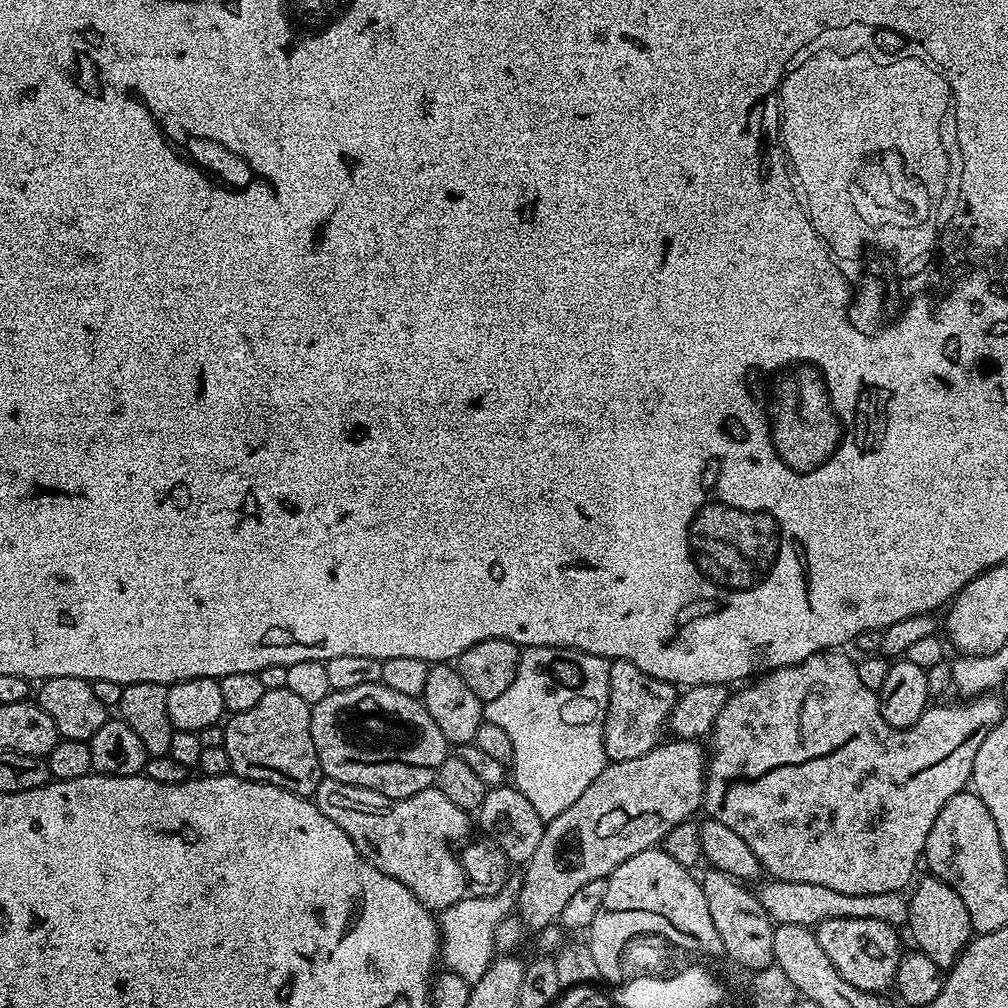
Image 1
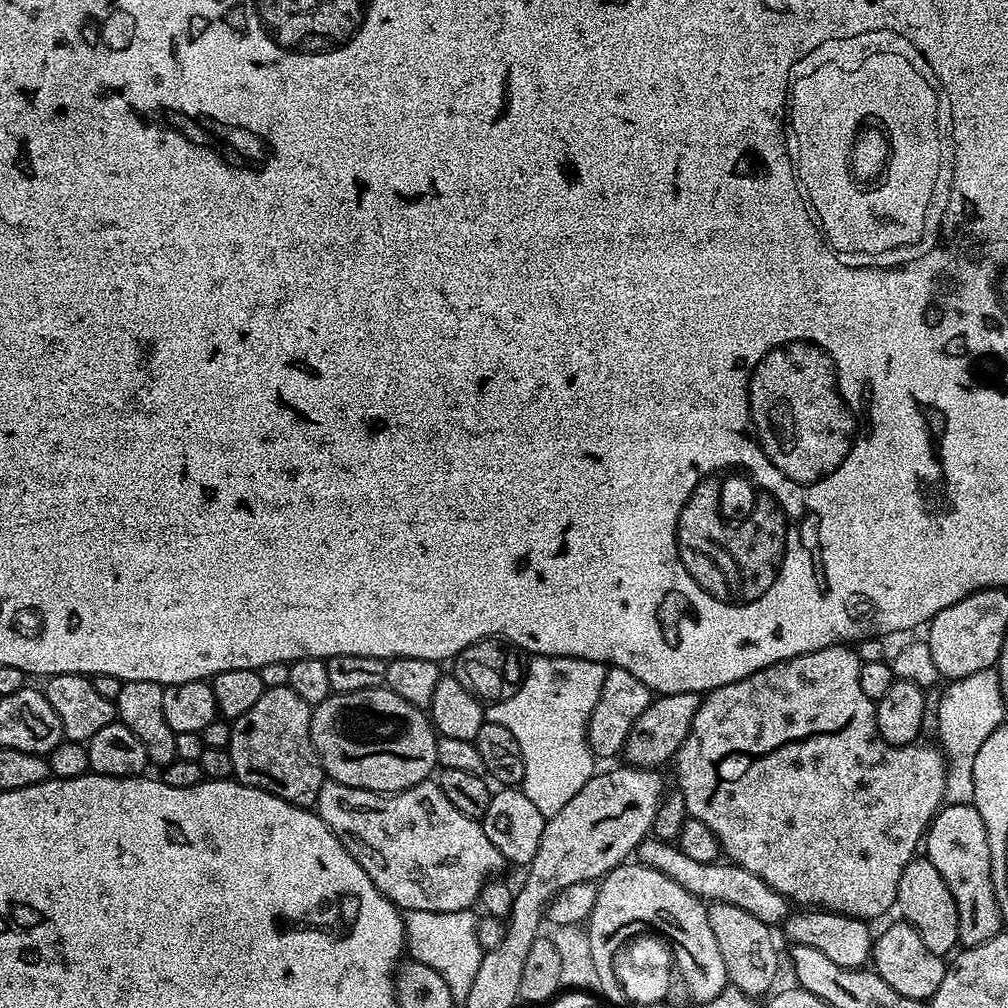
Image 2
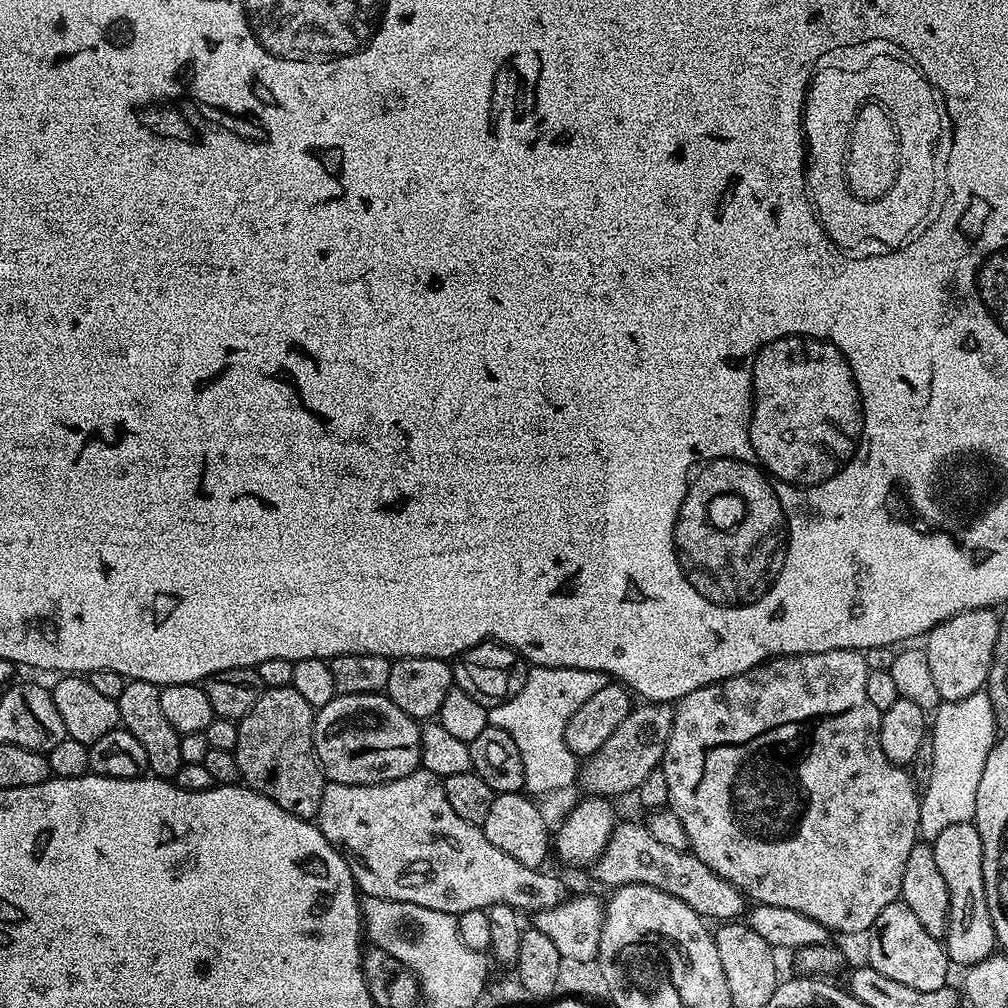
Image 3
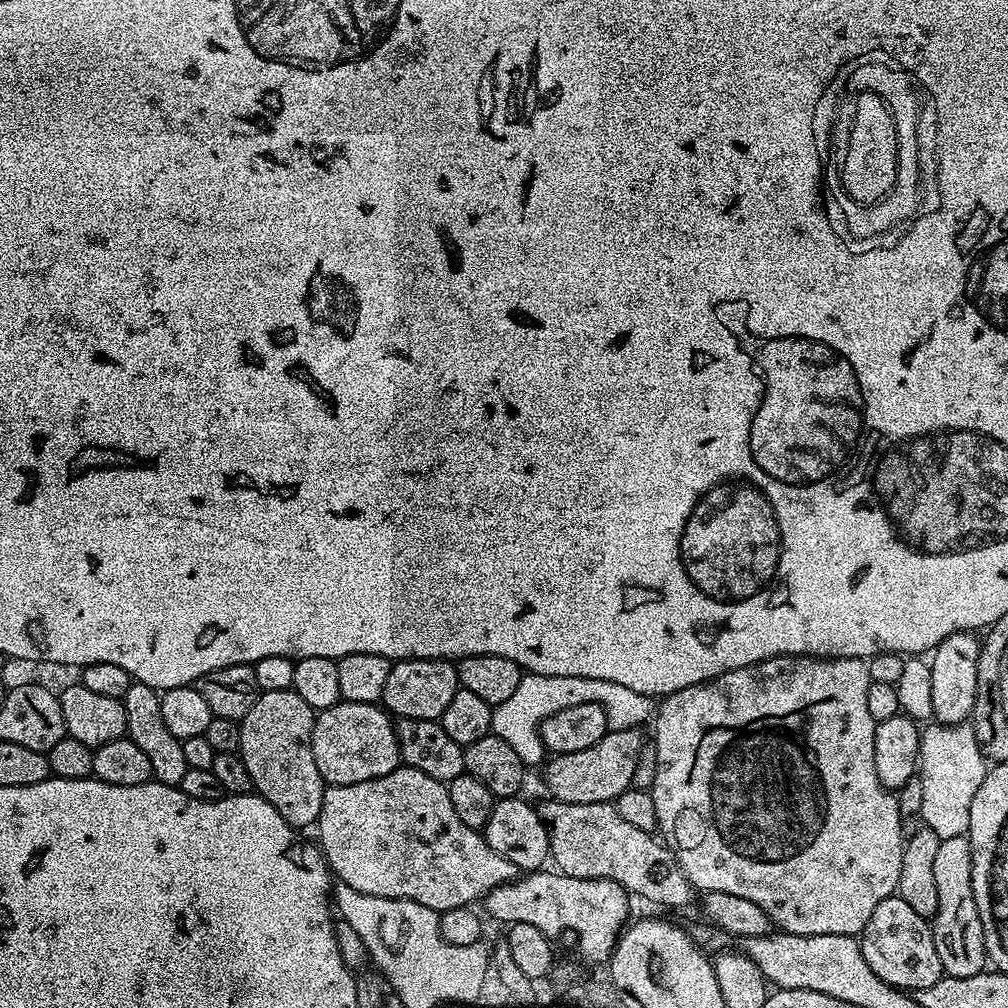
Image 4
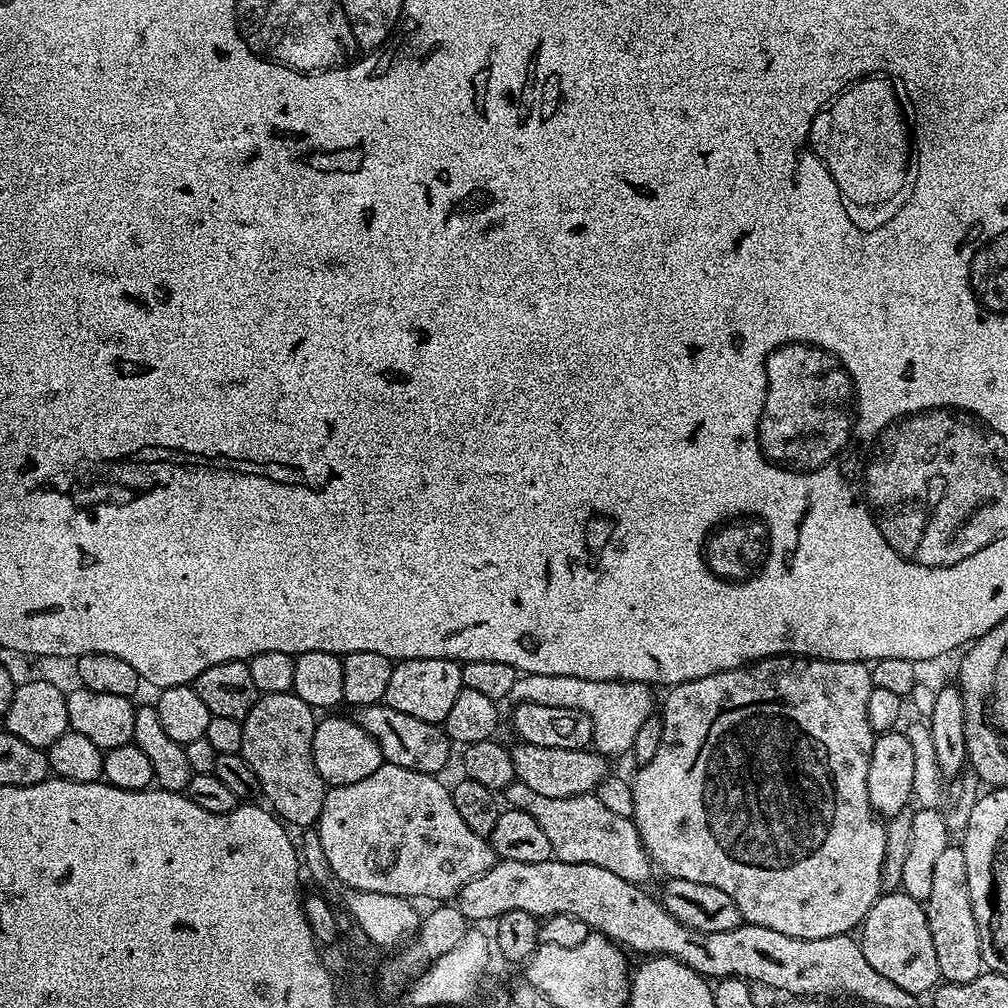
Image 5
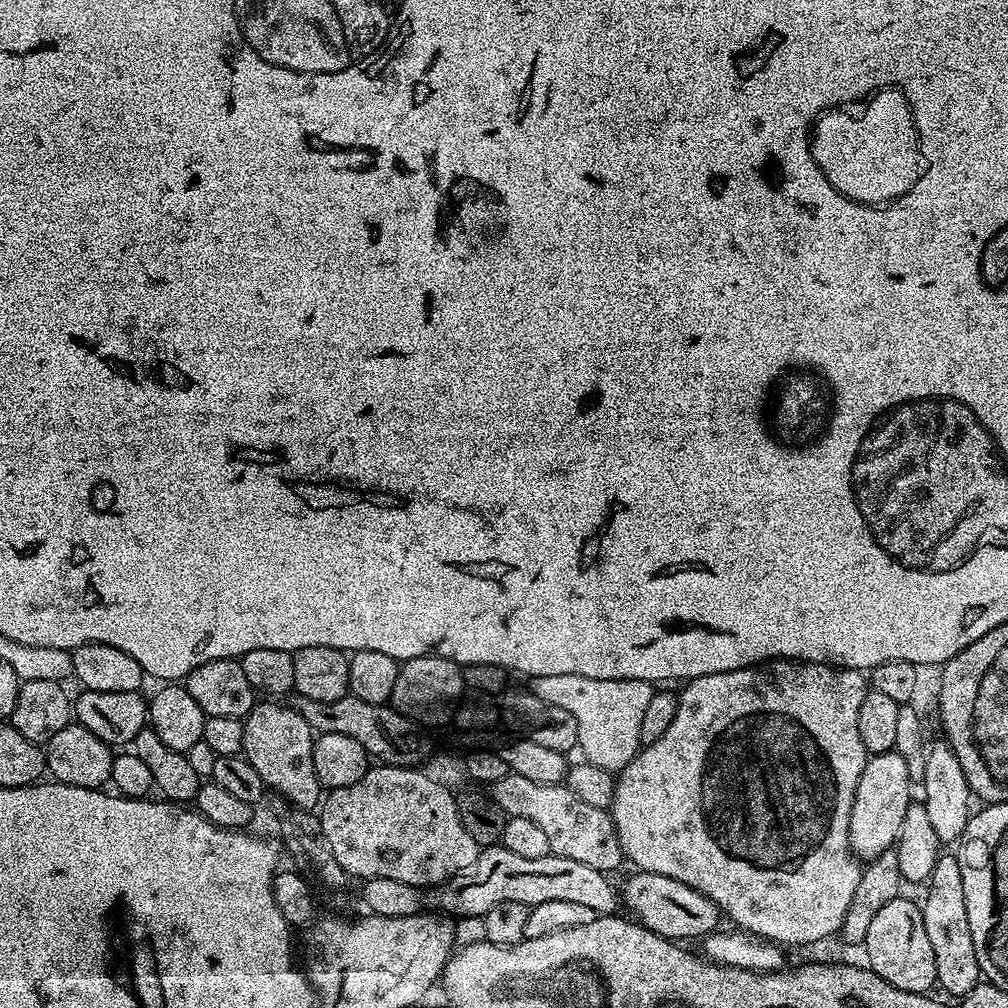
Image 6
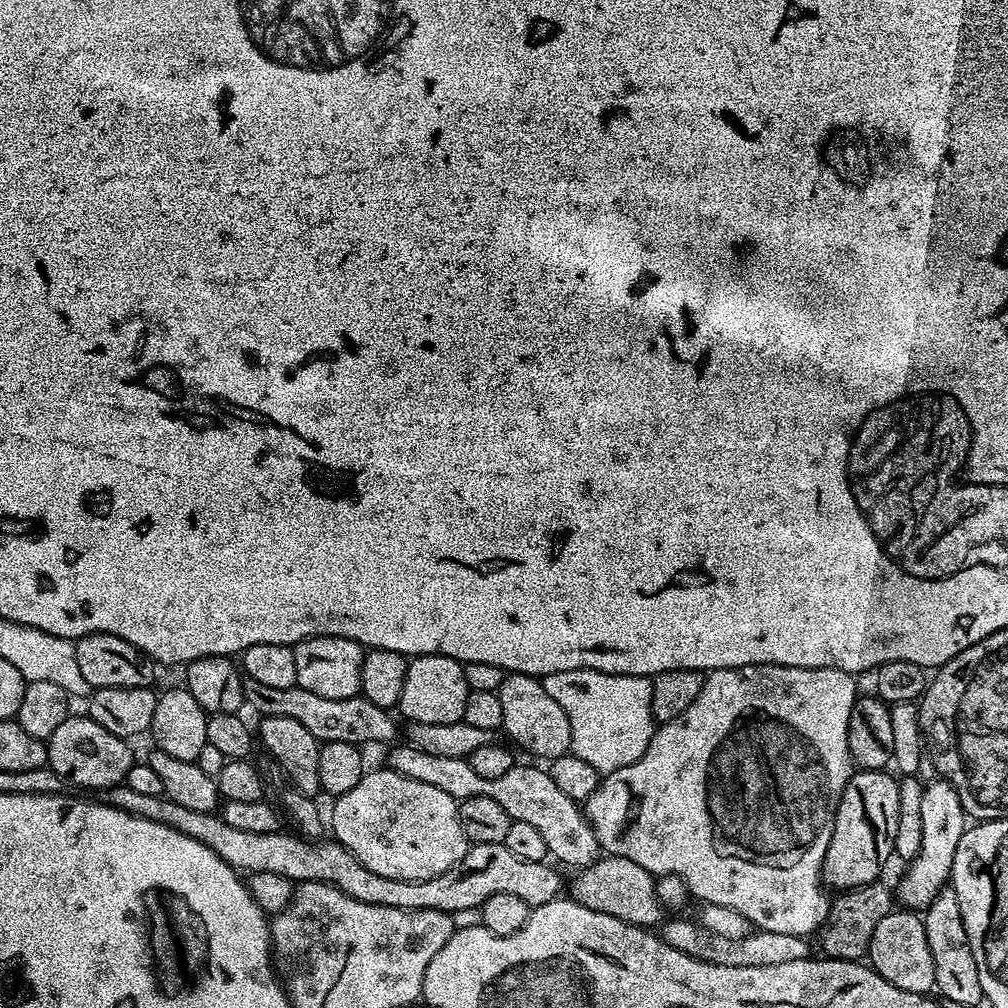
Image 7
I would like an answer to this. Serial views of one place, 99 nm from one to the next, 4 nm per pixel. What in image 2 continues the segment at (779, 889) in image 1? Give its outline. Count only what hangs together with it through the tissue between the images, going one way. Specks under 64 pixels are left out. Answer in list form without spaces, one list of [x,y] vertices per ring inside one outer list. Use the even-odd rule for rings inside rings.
[[[655,838],[646,839],[640,843],[638,860],[639,863],[666,874],[666,878],[674,878],[674,882],[678,882],[678,886],[690,890],[690,894],[694,894],[700,900],[738,906],[740,909],[754,914],[754,918],[758,918],[758,922],[763,924],[780,926],[790,915],[788,899],[782,894],[778,894],[778,890],[774,890],[774,886],[766,886],[766,882],[762,882],[762,878],[758,878],[758,874],[750,874],[750,870],[746,870],[741,864],[694,862],[694,858],[686,858],[686,854],[675,843]]]

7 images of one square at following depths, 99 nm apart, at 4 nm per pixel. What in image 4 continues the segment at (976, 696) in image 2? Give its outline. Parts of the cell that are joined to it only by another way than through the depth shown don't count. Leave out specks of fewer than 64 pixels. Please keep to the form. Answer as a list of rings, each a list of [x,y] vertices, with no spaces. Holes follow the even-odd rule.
[[[929,723],[920,733],[918,775],[922,782],[922,810],[919,819],[923,827],[934,830],[938,838],[958,838],[970,826],[970,802],[978,794],[986,771],[986,757],[980,749],[976,729],[971,723]]]

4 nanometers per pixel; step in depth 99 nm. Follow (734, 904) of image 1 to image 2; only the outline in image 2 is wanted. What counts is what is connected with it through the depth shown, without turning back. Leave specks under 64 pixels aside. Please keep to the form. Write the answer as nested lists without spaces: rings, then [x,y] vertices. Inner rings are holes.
[[[712,902],[707,905],[707,910],[710,930],[714,930],[714,938],[718,938],[718,950],[722,950],[722,959],[726,961],[730,984],[753,998],[760,998],[763,992],[771,993],[772,983],[780,972],[780,956],[776,953],[773,929],[738,906]]]

